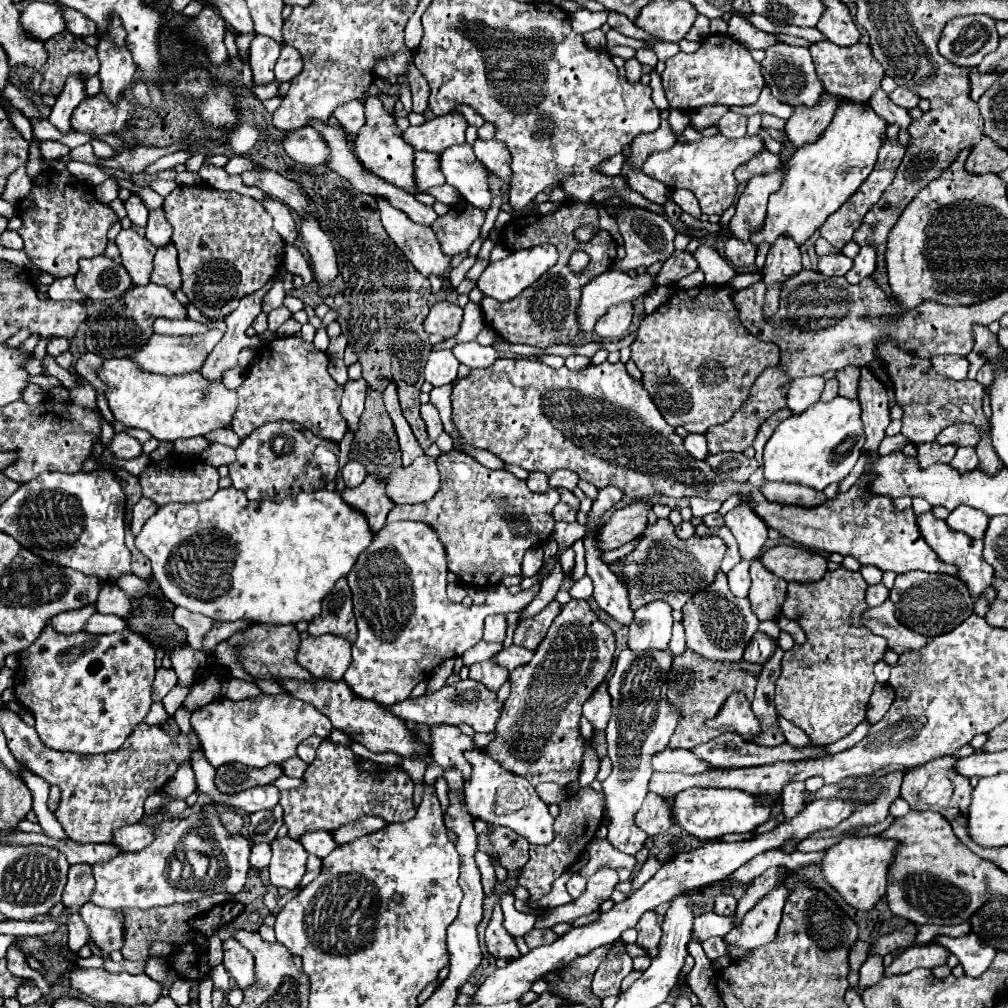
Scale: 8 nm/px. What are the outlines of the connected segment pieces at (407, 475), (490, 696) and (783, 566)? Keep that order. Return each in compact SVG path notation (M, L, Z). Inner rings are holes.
M421 455L411 467L393 469L385 489L387 497L397 505L429 501L439 489L439 471L435 459Z
M465 679L465 681L457 681L453 685L445 685L443 689L431 693L431 695L423 695L417 699L407 699L401 701L397 705L393 705L389 711L401 719L411 719L415 723L425 723L425 725L469 725L473 727L477 733L493 733L497 717L501 715L503 703L497 701L497 695L493 691L489 691L485 685L481 685L479 681L473 679Z
M777 545L767 549L761 555L761 563L777 577L797 583L815 583L827 571L827 559L823 555L793 545Z

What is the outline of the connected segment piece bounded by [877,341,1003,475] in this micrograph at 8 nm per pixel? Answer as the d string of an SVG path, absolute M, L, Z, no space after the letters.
M885 341L885 345L881 345L881 349L877 351L877 359L881 361L887 375L893 381L897 405L903 409L901 433L909 441L913 441L915 445L935 441L935 437L947 425L967 421L967 423L977 425L979 429L985 429L985 441L981 441L981 445L975 447L977 457L979 457L977 469L981 469L983 473L989 473L989 475L993 475L993 473L997 473L997 469L1001 469L1003 463L997 457L997 453L993 453L993 445L989 441L989 419L985 417L985 413L981 409L985 389L977 381L947 379L931 367L929 359L919 359L915 355L909 355L909 353L901 351L897 345L893 345L893 341Z

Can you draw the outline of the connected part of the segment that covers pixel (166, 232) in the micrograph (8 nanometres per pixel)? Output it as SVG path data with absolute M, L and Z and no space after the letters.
M155 209L149 213L149 223L145 227L145 237L155 247L165 247L171 243L171 225L163 217L163 209Z

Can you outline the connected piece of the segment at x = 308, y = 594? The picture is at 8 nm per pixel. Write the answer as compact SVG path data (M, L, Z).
M235 487L219 489L211 499L199 501L199 503L167 503L165 507L157 509L157 513L143 525L143 531L135 539L137 549L151 561L153 565L153 579L159 583L163 595L173 601L177 607L185 607L191 613L201 613L205 617L211 617L215 621L237 621L247 619L253 623L269 623L269 625L285 625L285 623L297 623L297 621L311 621L321 613L321 601L329 593L329 589L335 585L335 581L349 573L357 557L367 549L367 545L373 541L373 533L369 531L365 515L357 513L353 507L345 505L341 495L337 491L315 491L315 493L299 493L295 497L285 497L285 501L251 501Z

